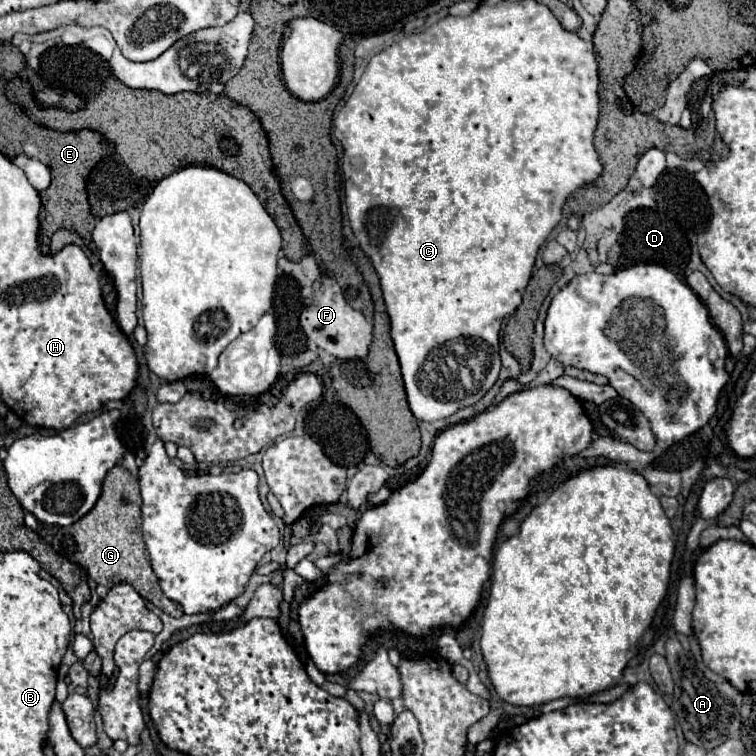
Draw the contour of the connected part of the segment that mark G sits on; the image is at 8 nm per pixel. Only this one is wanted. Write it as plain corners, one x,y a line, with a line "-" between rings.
115,465
113,469
109,469
109,473
105,475
105,481
103,481
101,497
97,499
95,507
85,517
81,517
77,523
59,529
57,535
53,537
53,549
65,559
69,557
71,563
81,565
97,585
113,587
113,585
125,581
125,583
133,585
135,591
143,599
151,601
155,607
163,609
165,613
169,613
173,617
183,615
181,605
163,595
163,591
157,583
157,577
151,571
149,553
147,553
143,533
141,533
139,483
137,483
137,479
133,479
133,475
125,467

